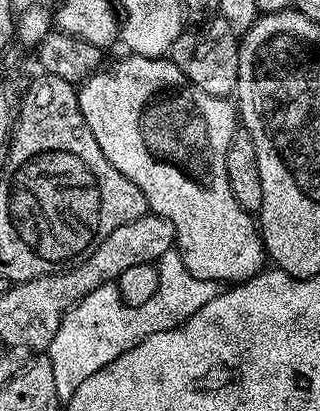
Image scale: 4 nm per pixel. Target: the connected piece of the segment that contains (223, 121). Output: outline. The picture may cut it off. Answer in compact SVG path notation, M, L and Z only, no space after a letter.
M131 53L125 57L111 70L99 69L77 87L80 112L88 128L92 128L100 152L144 192L149 213L159 214L172 224L176 249L192 276L219 284L237 284L253 278L263 269L268 255L259 227L255 219L250 219L251 211L236 204L224 168L228 140L232 140L236 128L235 107L227 99L200 92L169 57L149 58Z

